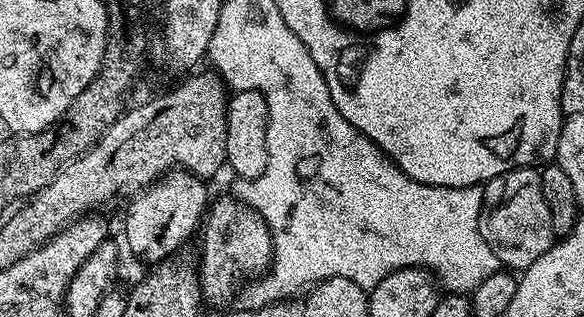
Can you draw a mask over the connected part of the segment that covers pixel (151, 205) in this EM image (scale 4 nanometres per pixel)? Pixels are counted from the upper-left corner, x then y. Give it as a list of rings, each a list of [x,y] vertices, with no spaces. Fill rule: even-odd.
[[[177,168],[177,169],[168,171],[168,173],[165,174],[164,177],[160,179],[160,181],[152,183],[152,185],[147,186],[145,190],[141,190],[139,194],[135,195],[135,197],[133,197],[131,201],[129,201],[132,203],[129,204],[128,215],[126,215],[124,218],[124,242],[125,243],[123,242],[123,245],[126,247],[126,250],[127,250],[126,245],[128,245],[129,252],[132,253],[134,257],[141,258],[142,261],[148,262],[147,264],[158,263],[162,261],[164,258],[170,258],[172,257],[173,254],[177,253],[177,251],[179,251],[181,247],[183,247],[180,245],[182,245],[183,242],[186,241],[187,238],[191,236],[192,232],[194,234],[201,227],[202,219],[205,217],[206,211],[210,206],[210,197],[208,198],[208,190],[204,186],[207,186],[205,179],[200,178],[196,174],[190,173],[189,170],[182,170]]]

